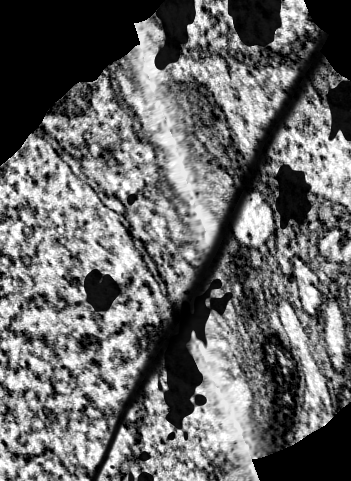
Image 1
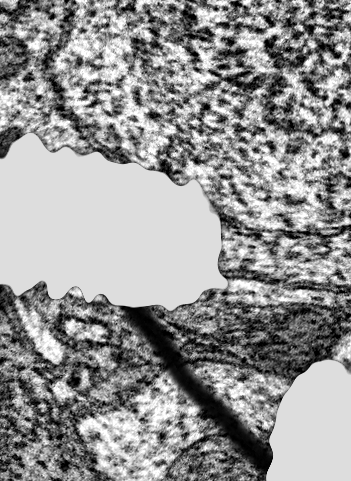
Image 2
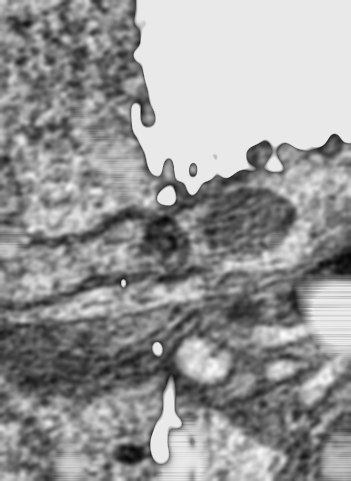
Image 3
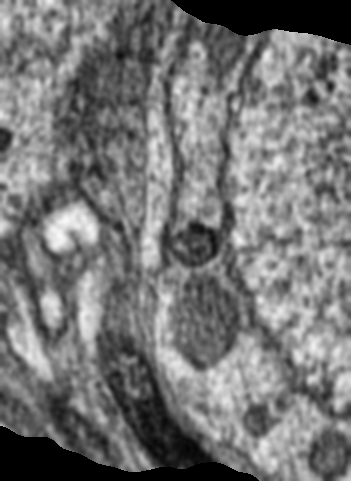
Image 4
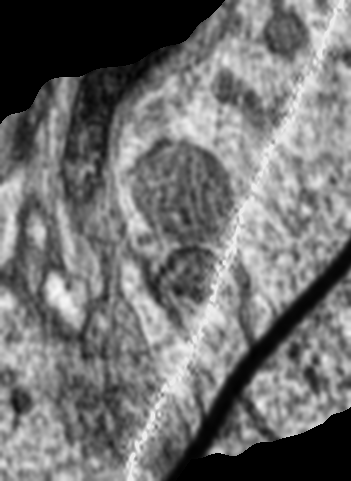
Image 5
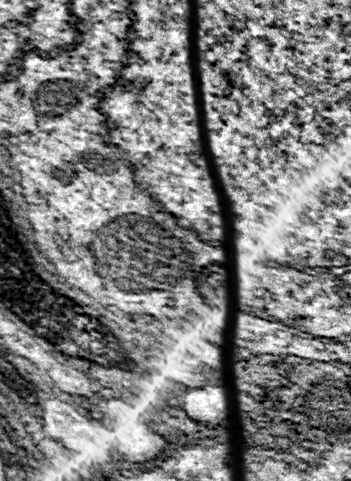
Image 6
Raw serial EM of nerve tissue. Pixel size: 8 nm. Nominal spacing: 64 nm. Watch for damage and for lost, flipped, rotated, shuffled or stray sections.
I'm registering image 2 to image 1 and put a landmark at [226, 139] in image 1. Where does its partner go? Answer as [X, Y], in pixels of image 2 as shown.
[234, 351]

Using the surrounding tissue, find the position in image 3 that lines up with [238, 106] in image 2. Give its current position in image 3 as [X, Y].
[108, 106]

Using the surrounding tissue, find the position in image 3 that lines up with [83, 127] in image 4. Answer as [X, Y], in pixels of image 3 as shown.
[89, 380]

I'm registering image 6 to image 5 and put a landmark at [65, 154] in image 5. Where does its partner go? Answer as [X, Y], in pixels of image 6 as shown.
[51, 345]

